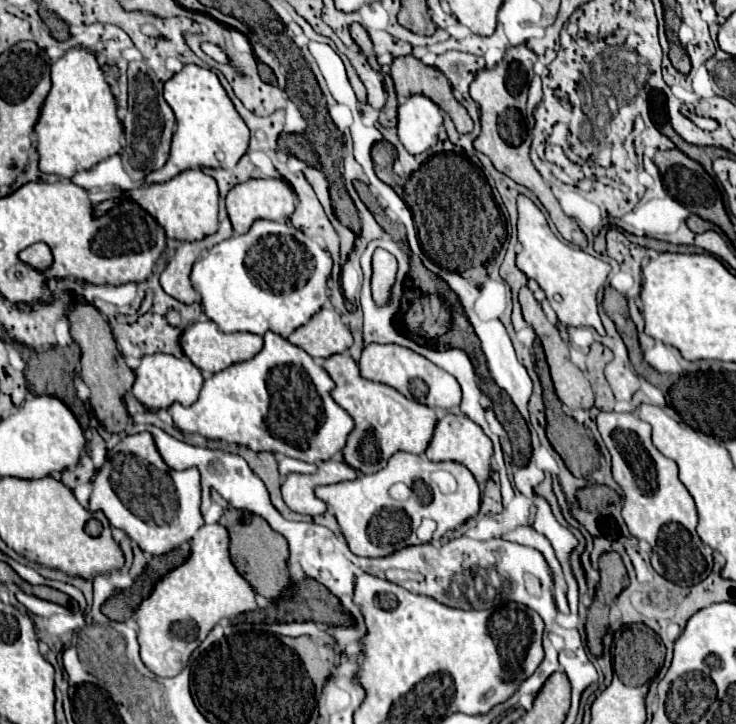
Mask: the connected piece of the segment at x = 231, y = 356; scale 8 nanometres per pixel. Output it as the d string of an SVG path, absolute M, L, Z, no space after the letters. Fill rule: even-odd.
M198 320L194 324L190 324L180 338L180 346L184 350L184 354L190 358L190 362L194 366L198 366L202 372L220 372L224 368L228 368L230 364L242 362L252 358L254 354L258 354L262 350L262 336L252 334L252 332L232 332L226 334L222 330L218 330L218 326L212 320Z

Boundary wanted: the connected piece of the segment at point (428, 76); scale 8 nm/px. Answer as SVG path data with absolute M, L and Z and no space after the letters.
M400 56L400 58L394 58L390 66L390 76L394 80L394 88L400 102L412 94L428 96L434 104L438 104L444 112L452 116L460 134L466 134L472 130L470 114L452 96L450 82L440 70L422 64L414 56Z

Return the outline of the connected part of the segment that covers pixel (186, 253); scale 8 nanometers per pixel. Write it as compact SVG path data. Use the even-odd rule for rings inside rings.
M224 218L220 222L220 228L216 234L206 236L204 240L198 240L198 242L182 242L176 248L176 254L172 256L172 260L168 262L168 266L164 268L164 272L160 276L160 284L162 284L164 292L184 304L196 302L198 292L194 290L194 286L190 282L190 268L192 268L194 260L200 256L202 250L206 250L230 236L232 236L232 224L228 218Z

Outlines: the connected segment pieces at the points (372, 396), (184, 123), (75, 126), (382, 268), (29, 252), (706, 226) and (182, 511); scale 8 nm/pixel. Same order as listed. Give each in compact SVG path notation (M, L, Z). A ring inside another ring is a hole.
M332 354L324 360L324 370L336 382L336 388L330 392L334 402L338 402L338 406L342 406L354 418L354 430L342 448L348 466L364 474L372 474L382 470L388 458L398 450L410 454L422 454L426 450L438 422L434 408L408 400L386 384L364 380L358 374L356 362L348 354Z
M186 64L164 84L164 98L176 114L178 128L172 136L172 150L166 166L150 172L144 178L146 184L168 182L176 174L190 168L234 168L246 154L248 128L212 70Z
M72 48L52 64L52 90L36 124L40 170L70 178L100 160L120 152L122 124L116 116L116 98L104 70L86 48Z
M376 250L372 256L372 298L376 306L386 306L396 282L396 258L386 250Z
M38 242L38 244L32 244L32 246L28 246L28 248L24 248L22 252L20 252L20 258L24 260L24 262L28 262L28 264L32 264L32 266L36 266L36 268L46 268L50 262L52 262L52 256L50 256L50 248L46 246L46 244L42 244L42 242Z
M692 214L692 216L688 218L688 222L690 222L690 230L692 230L692 232L706 232L706 230L716 230L716 232L720 232L716 224L712 224L712 222L708 222L708 220L702 220L702 218L696 216L696 214Z
M150 432L128 434L124 436L114 448L108 450L106 462L102 468L96 470L92 478L92 496L90 496L90 510L102 510L108 522L114 528L120 528L128 534L132 542L136 542L148 554L166 554L182 542L188 542L196 530L204 524L200 514L200 474L198 468L186 470L172 470L162 460L154 438Z

